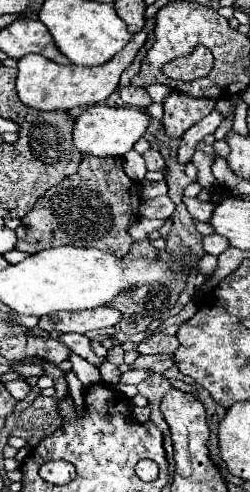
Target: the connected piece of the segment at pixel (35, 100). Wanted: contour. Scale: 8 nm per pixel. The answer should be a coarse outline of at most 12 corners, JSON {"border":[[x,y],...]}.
{"border":[[155,17],[99,67],[25,55],[17,95],[41,111],[105,101],[131,65]]}

